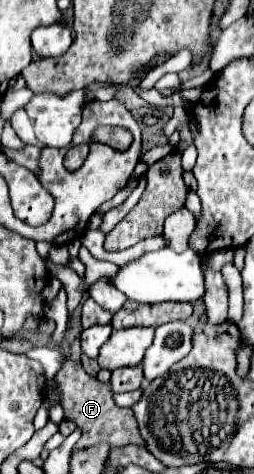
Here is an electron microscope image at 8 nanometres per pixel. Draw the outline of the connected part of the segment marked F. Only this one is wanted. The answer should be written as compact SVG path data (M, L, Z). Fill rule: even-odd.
M65 359L61 363L61 369L55 375L55 391L59 393L59 403L65 411L65 419L73 421L77 429L81 431L81 439L75 443L75 451L87 449L97 445L99 441L107 441L111 449L125 447L125 445L139 445L147 447L139 433L139 425L135 419L135 413L131 409L123 409L115 405L113 395L109 391L109 383L99 383L97 379L89 377L87 371L79 361Z

